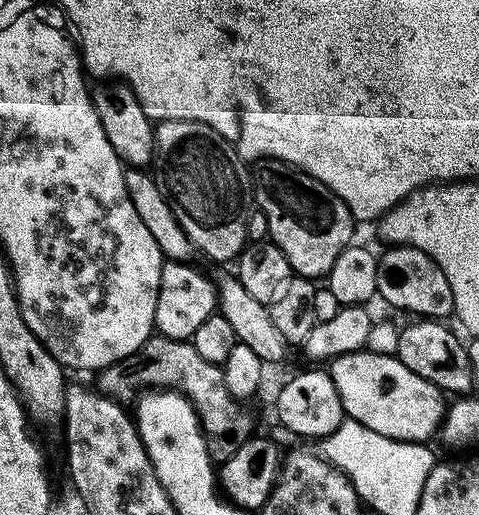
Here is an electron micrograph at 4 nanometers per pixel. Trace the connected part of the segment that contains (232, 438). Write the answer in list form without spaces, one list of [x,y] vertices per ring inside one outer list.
[[[154,334],[141,348],[139,357],[113,363],[104,368],[96,379],[96,390],[118,401],[132,400],[146,389],[172,389],[184,395],[197,411],[197,419],[206,436],[221,435],[221,447],[214,446],[211,451],[214,460],[229,459],[254,434],[253,419],[227,389],[224,370],[216,363],[203,361],[192,342],[184,339],[169,339],[163,334]]]

